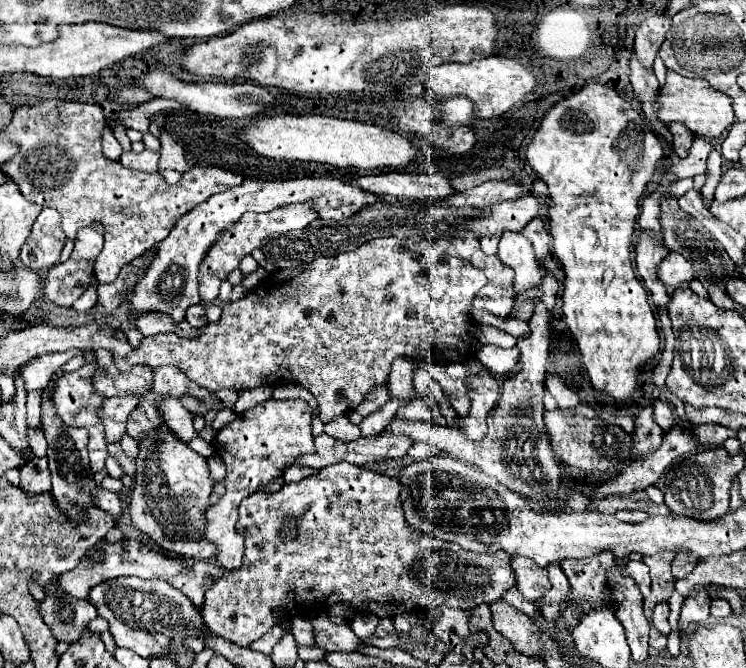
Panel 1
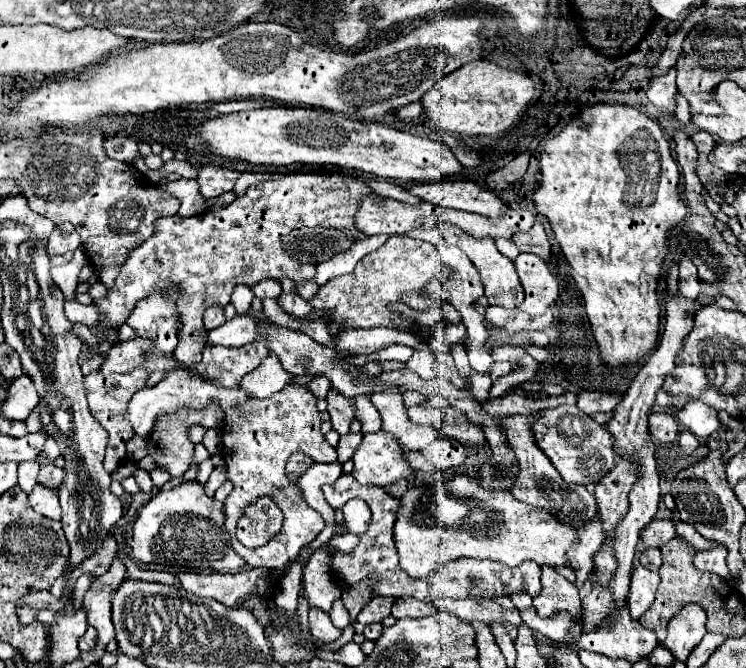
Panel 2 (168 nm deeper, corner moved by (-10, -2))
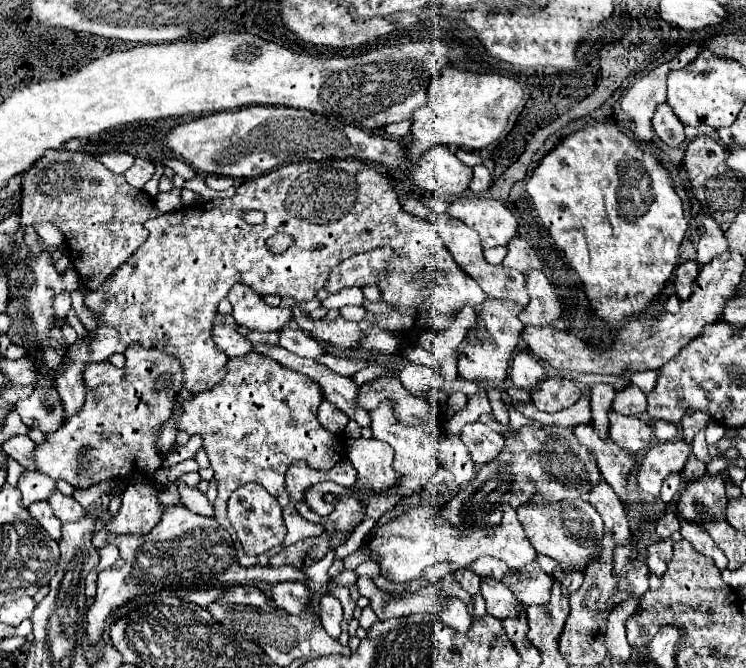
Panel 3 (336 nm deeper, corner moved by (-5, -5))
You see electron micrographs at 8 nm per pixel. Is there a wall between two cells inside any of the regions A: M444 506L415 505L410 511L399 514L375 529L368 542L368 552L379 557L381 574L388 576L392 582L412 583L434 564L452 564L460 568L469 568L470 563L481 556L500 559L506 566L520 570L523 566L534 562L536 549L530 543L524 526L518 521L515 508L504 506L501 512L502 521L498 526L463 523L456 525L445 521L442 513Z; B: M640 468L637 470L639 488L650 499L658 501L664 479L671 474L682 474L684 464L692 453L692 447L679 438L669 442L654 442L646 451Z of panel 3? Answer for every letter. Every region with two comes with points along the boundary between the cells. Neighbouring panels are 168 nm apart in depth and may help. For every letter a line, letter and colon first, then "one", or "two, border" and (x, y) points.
A: one
B: one

